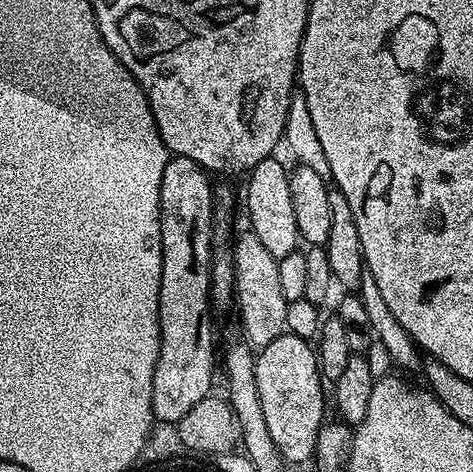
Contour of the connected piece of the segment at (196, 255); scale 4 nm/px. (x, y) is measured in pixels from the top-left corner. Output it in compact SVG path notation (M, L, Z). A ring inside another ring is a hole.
M172 156L167 162L165 171L161 175L161 189L159 191L159 222L161 223L161 247L163 248L163 262L161 263L161 291L159 292L159 354L157 355L157 367L153 371L153 415L156 422L171 421L178 423L181 418L195 406L201 403L212 392L211 384L215 381L215 369L217 373L217 353L215 357L215 329L211 326L211 317L207 312L212 312L211 300L211 225L215 221L215 200L211 193L211 181L208 170L202 169L193 159Z

